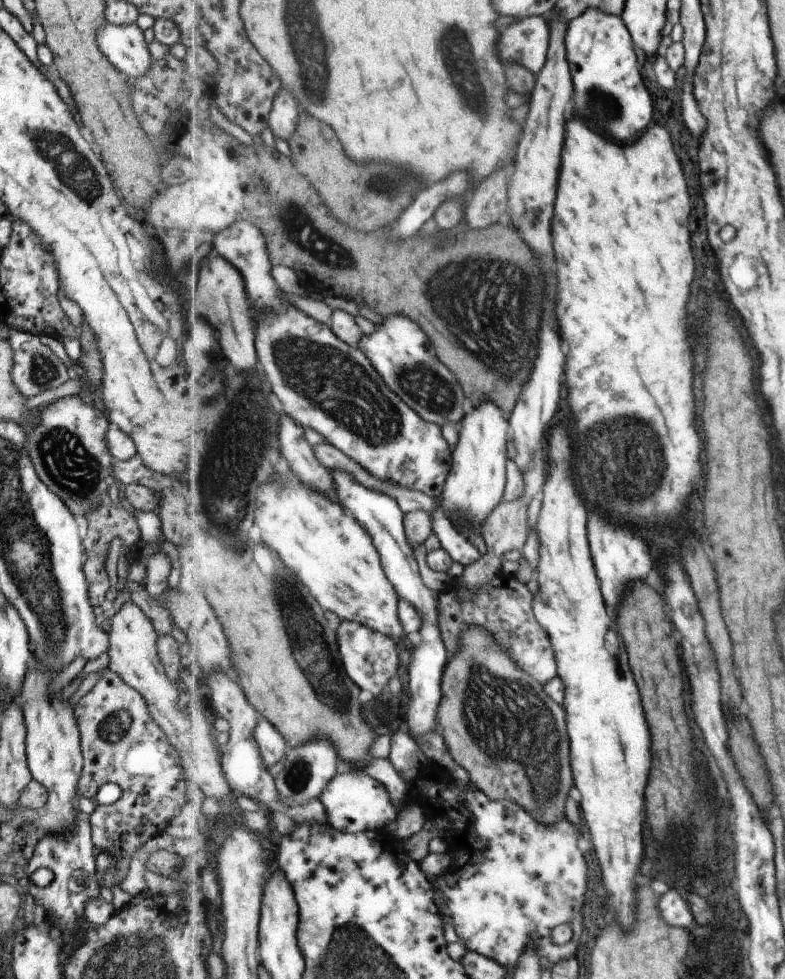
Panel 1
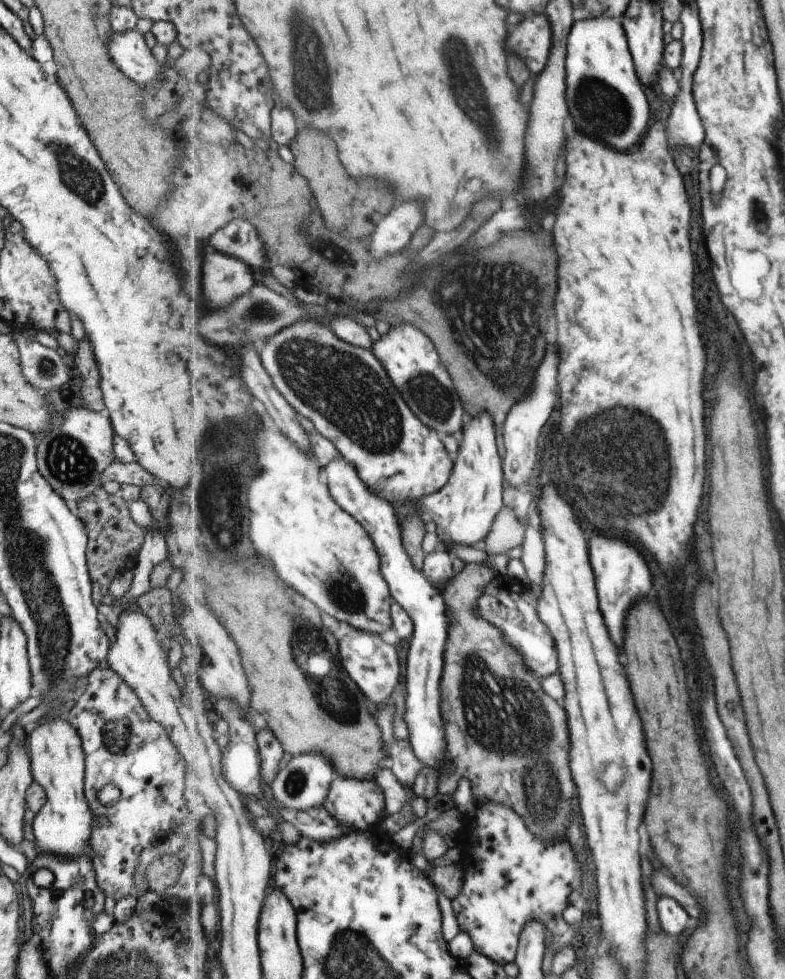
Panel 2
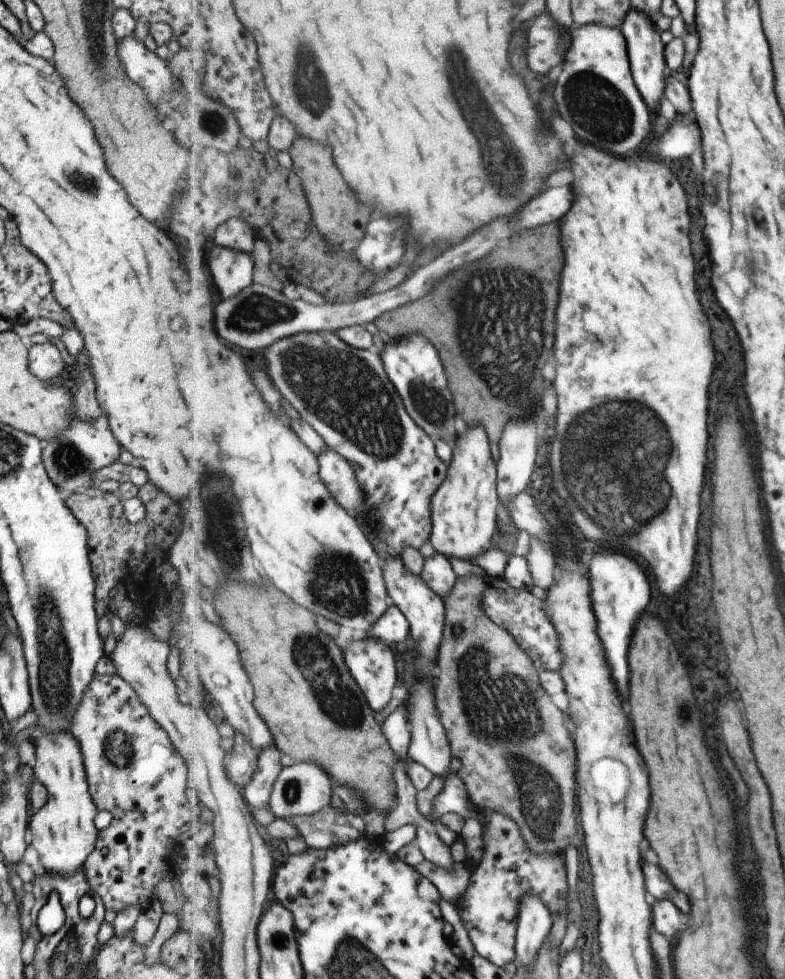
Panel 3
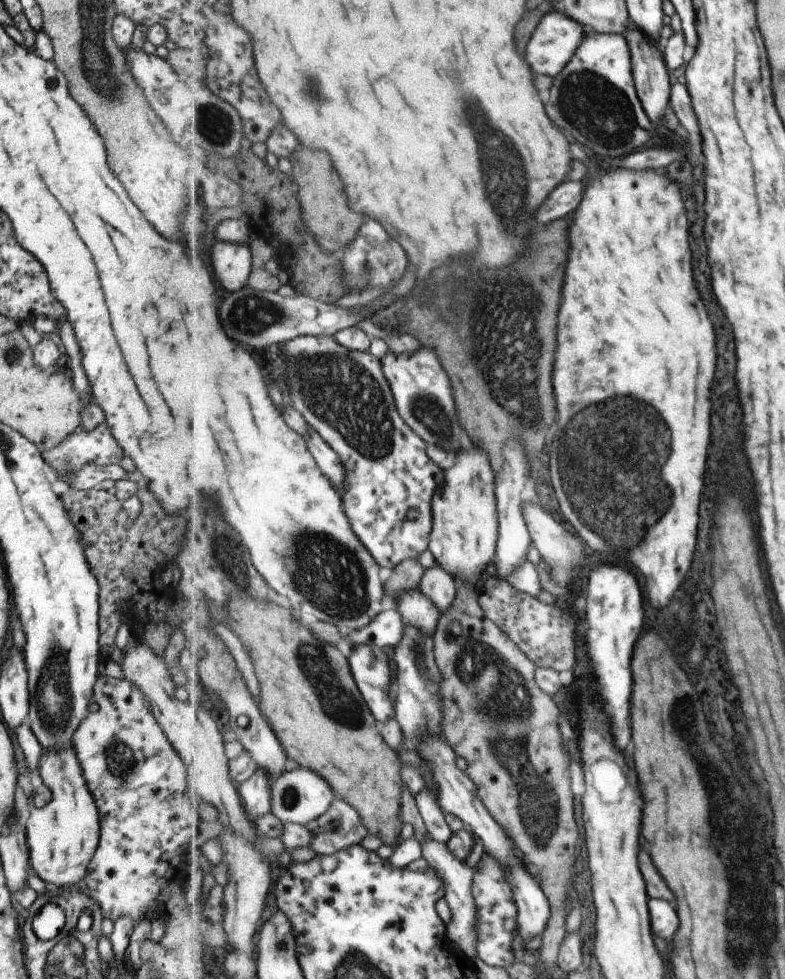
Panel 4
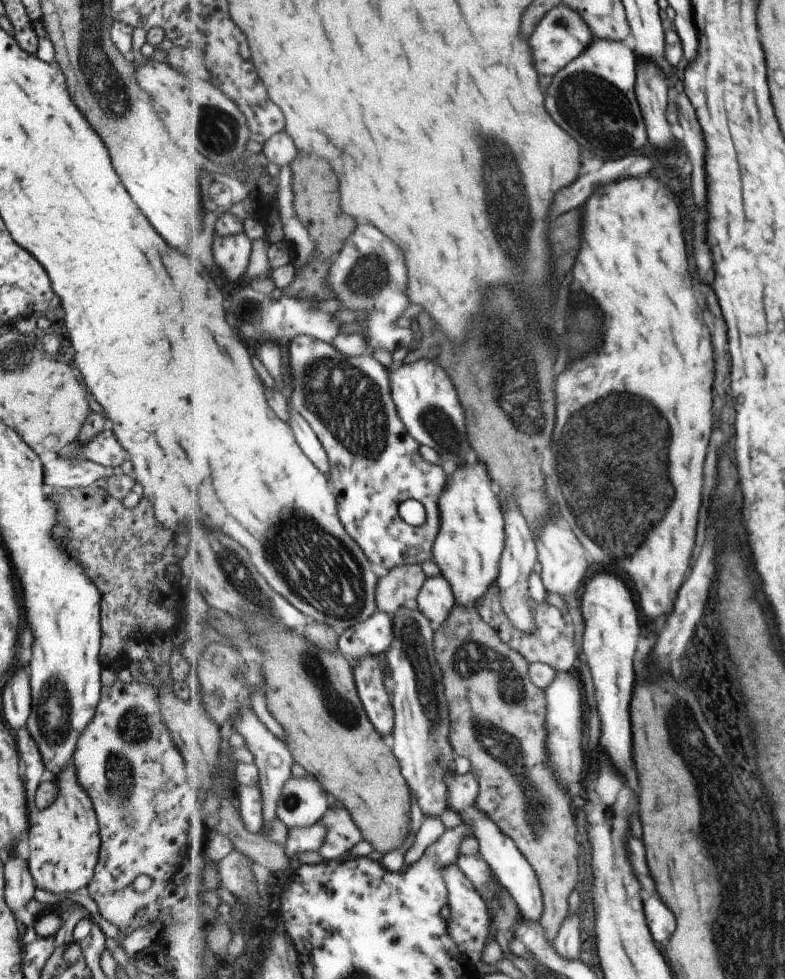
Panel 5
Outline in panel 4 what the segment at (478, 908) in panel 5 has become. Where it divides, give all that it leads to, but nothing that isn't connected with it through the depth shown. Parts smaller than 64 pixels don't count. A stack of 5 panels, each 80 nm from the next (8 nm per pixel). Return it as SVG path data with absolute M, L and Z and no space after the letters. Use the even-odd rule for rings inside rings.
M406 785L402 790L400 817L402 818L403 824L409 823L414 826L414 829L416 830L415 837L419 844L421 844L423 856L438 871L440 878L446 884L446 895L444 898L449 900L451 910L453 910L452 920L448 924L448 936L454 944L459 946L459 949L463 950L463 952L467 954L467 957L469 957L472 962L478 961L478 952L476 947L477 937L474 932L474 924L477 920L477 909L472 895L472 886L478 864L487 853L482 840L477 836L476 832L473 831L476 841L473 845L469 860L457 860L457 858L455 858L455 856L453 856L453 854L449 851L449 848L447 848L445 843L438 842L437 840L433 840L433 838L431 838L428 826L426 825L425 819L421 814L420 808L417 808L417 802L415 802L415 798L413 794L411 794L411 790L409 790Z

